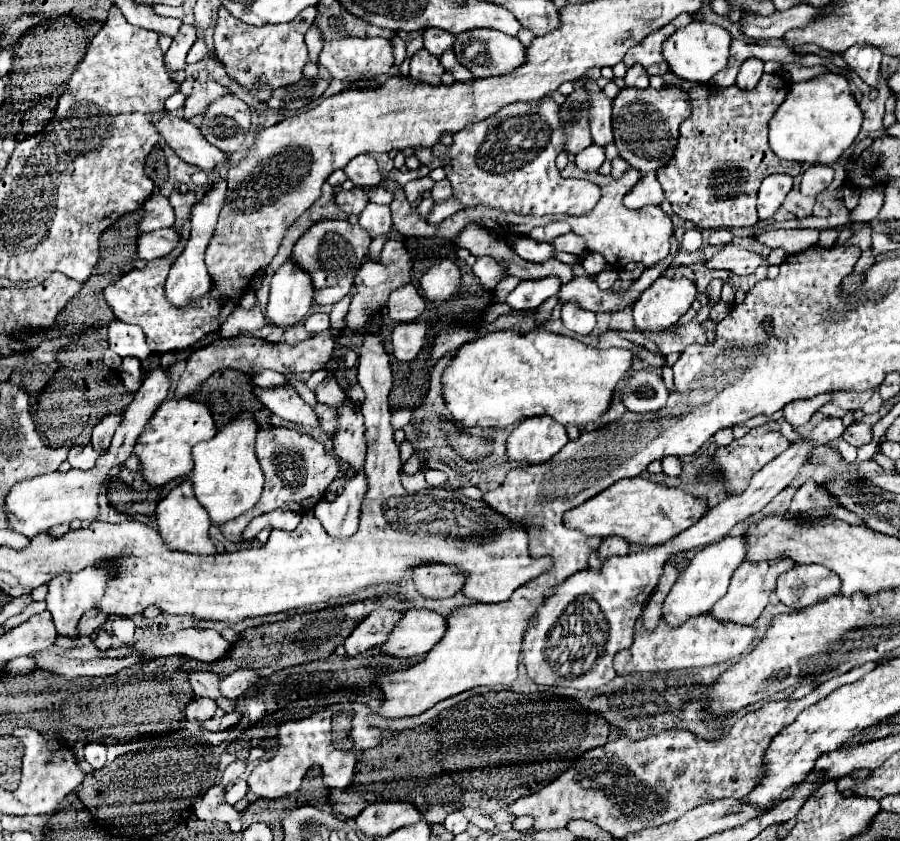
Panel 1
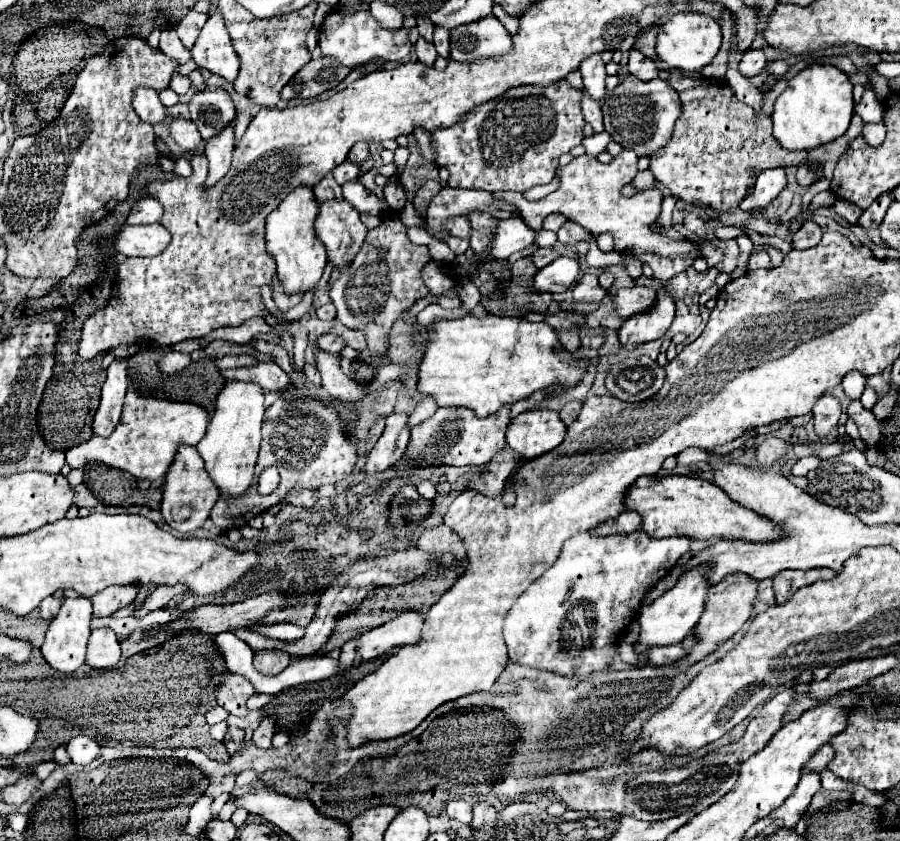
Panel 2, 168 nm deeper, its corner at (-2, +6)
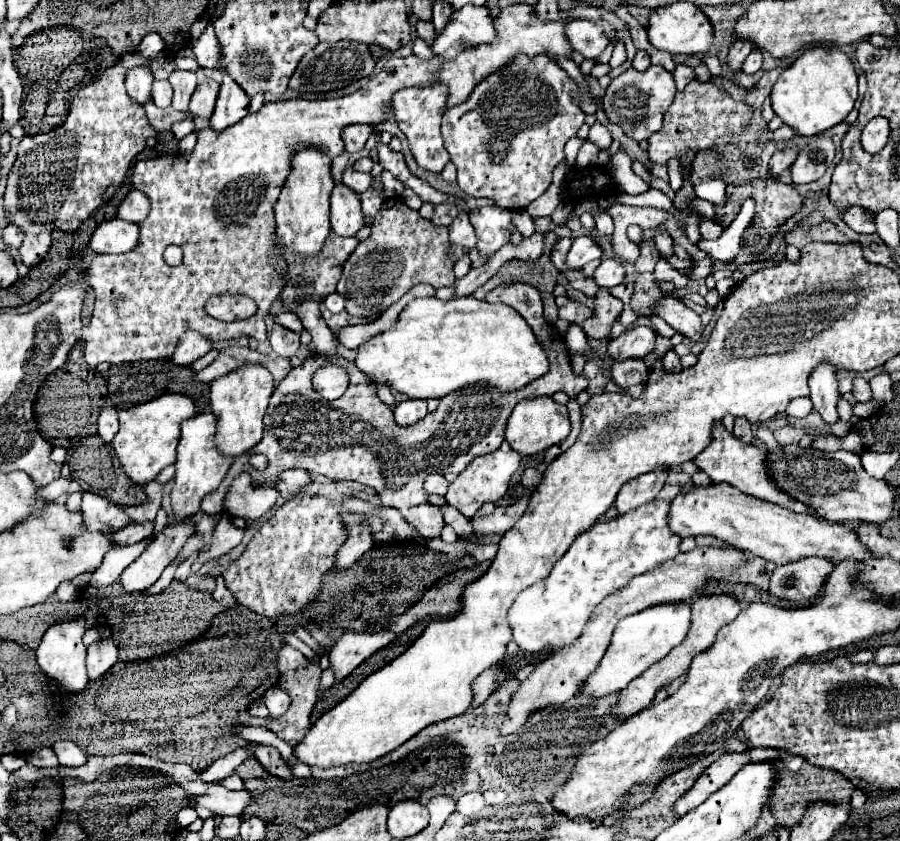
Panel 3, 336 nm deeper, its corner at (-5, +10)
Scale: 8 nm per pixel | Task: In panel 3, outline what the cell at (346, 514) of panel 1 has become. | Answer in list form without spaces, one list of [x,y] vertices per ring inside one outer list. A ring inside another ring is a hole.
[[[409,399],[409,401],[403,401],[395,407],[395,421],[399,425],[411,425],[411,423],[417,423],[419,419],[423,419],[427,415],[427,401],[425,399]]]

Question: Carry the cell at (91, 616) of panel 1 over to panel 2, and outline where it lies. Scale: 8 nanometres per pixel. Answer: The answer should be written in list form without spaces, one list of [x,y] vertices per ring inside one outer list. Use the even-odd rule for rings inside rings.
[[[108,587],[100,591],[94,601],[94,617],[112,617],[118,609],[130,605],[134,597],[138,595],[138,589],[124,589],[124,587]]]

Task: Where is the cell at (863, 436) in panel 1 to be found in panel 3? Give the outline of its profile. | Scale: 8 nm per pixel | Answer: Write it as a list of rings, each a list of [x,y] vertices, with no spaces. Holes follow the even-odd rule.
[[[855,377],[855,379],[853,379],[853,395],[855,395],[855,399],[859,399],[859,401],[863,401],[863,403],[871,399],[869,383],[867,383],[863,377]]]

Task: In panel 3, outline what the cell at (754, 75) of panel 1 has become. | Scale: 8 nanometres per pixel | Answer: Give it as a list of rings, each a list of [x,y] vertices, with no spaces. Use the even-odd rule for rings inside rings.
[[[753,49],[751,55],[745,59],[743,63],[743,73],[757,73],[761,69],[761,63],[763,63],[763,57],[761,57],[761,51],[759,49]]]

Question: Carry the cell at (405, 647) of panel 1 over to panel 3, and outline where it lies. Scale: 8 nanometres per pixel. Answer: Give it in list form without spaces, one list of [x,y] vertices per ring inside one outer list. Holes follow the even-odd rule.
[[[391,631],[381,633],[343,633],[329,653],[329,663],[335,673],[335,683],[343,681],[355,667],[369,659],[375,651],[385,647],[393,639]]]

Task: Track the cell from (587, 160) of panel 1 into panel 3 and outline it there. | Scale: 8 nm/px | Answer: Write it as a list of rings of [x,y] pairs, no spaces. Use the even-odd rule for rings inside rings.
[[[599,121],[591,127],[591,131],[589,131],[589,137],[587,137],[591,143],[595,143],[595,145],[599,145],[599,149],[607,149],[609,145],[611,145],[611,133],[609,133],[609,129],[607,127],[603,127]]]

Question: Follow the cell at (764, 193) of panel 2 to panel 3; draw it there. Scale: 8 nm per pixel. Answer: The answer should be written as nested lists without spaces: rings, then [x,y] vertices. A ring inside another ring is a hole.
[[[785,147],[785,149],[777,149],[769,161],[769,169],[771,169],[771,177],[779,177],[781,171],[789,169],[791,163],[797,159],[799,149],[797,147]]]

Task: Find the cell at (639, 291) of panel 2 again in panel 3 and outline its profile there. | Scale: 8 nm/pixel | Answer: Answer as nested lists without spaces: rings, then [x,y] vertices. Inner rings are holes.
[[[663,297],[663,301],[655,307],[655,315],[663,317],[677,333],[691,341],[701,341],[703,323],[697,313],[693,313],[683,301],[673,297]]]

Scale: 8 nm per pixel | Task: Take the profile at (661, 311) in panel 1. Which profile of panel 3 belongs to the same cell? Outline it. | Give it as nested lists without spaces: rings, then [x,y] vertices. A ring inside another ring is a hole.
[[[633,327],[633,329],[627,329],[621,337],[611,339],[607,345],[607,353],[615,361],[643,359],[653,351],[655,339],[657,335],[649,327]]]

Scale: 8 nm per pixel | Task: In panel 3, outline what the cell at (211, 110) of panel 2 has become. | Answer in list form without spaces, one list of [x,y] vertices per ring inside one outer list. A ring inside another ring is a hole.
[[[203,79],[197,85],[197,89],[195,89],[193,97],[191,97],[191,103],[189,103],[191,115],[209,119],[211,117],[211,111],[215,109],[217,93],[219,93],[219,83],[215,83],[213,79]]]

